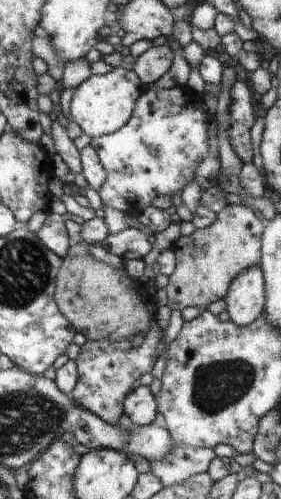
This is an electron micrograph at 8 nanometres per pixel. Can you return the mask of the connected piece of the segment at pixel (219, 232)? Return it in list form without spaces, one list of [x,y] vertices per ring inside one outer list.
[[[225,203],[207,229],[197,229],[185,239],[181,237],[179,247],[173,249],[177,255],[177,269],[165,287],[167,307],[183,311],[189,305],[197,305],[205,311],[209,303],[225,299],[231,281],[249,267],[259,265],[261,235],[261,223],[247,205]]]

